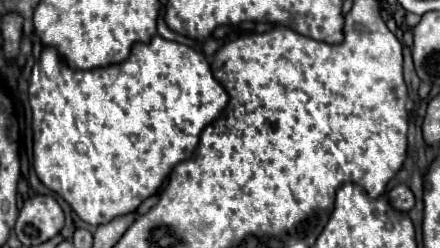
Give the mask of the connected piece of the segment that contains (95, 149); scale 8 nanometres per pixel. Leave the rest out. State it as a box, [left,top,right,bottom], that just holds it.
[29,35,228,227]

